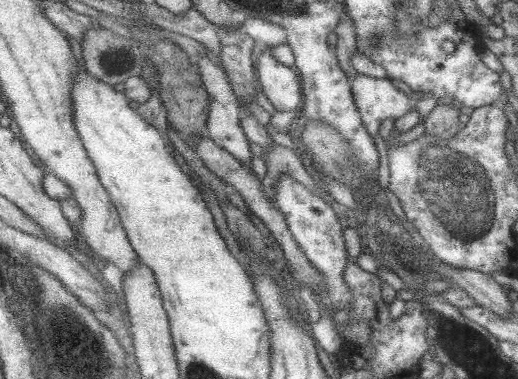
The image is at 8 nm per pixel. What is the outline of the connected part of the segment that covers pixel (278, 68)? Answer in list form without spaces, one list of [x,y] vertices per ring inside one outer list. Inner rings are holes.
[[[272,46],[261,50],[258,68],[265,94],[279,111],[295,111],[302,101],[305,102],[302,77],[274,56]]]

